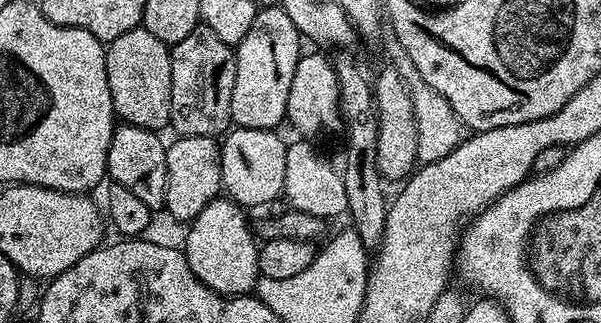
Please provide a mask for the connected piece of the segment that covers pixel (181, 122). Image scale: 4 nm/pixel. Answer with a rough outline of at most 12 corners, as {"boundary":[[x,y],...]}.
{"boundary":[[202,24],[171,47],[177,135],[233,125],[236,51]]}

